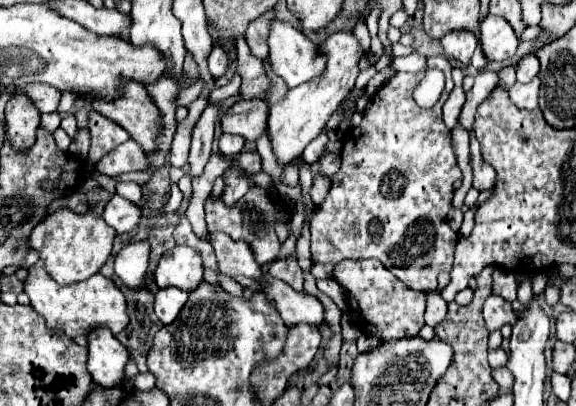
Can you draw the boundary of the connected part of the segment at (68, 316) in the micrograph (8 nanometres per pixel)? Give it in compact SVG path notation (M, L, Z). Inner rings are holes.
M39 261L29 269L27 279L23 281L23 289L31 299L31 307L45 317L47 327L65 331L65 335L75 337L75 335L87 335L89 331L97 327L107 327L113 335L123 331L129 323L127 317L127 301L123 293L117 289L117 285L103 277L101 273L89 277L87 281L73 283L73 287L59 285L57 281L51 279L51 275L43 269L43 263Z

